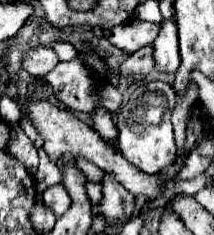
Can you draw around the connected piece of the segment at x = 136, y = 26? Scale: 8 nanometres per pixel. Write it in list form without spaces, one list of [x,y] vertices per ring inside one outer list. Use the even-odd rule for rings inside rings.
[[[130,19],[126,23],[120,23],[118,27],[106,29],[104,37],[114,47],[118,47],[126,53],[134,53],[134,51],[154,43],[160,27],[162,27],[162,23],[146,23],[146,21],[140,21],[140,19]]]

